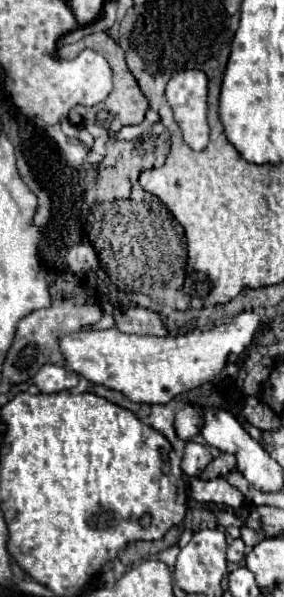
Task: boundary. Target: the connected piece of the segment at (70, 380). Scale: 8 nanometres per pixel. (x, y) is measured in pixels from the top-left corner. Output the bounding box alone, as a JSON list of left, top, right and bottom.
[35,365,79,393]

